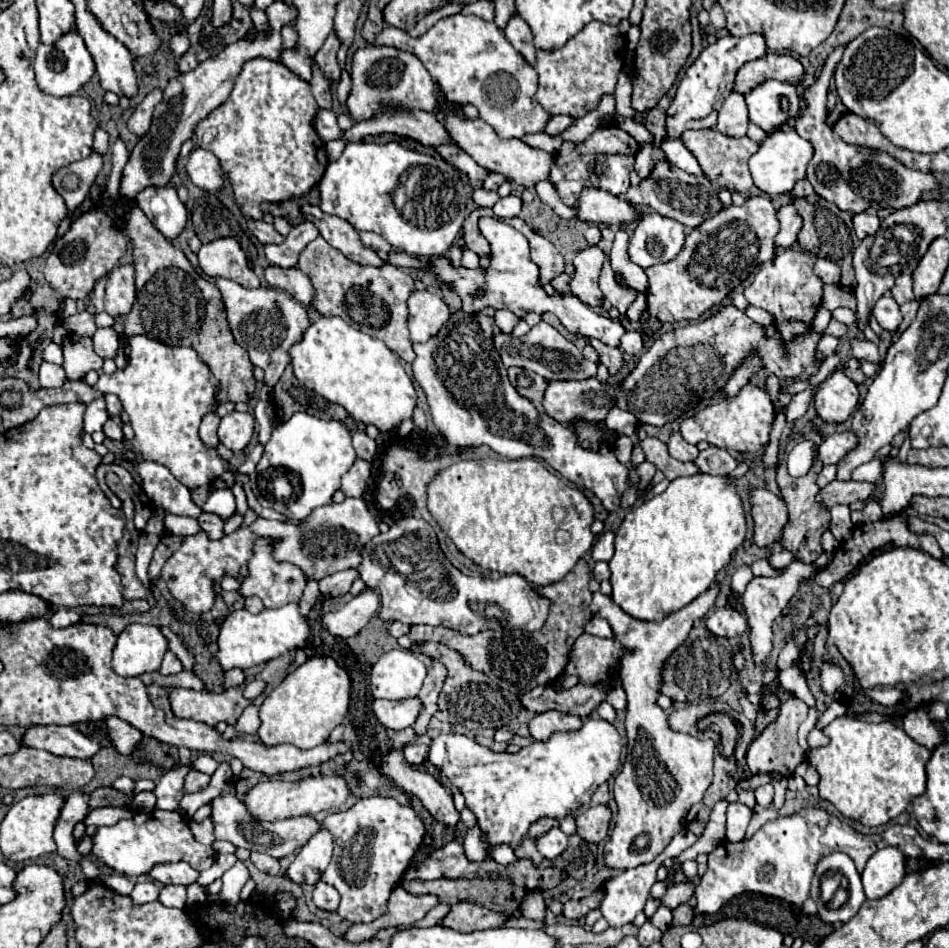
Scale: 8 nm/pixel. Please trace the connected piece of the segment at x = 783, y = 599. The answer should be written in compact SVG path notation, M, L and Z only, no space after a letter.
M793 561L779 577L755 577L747 585L747 591L743 593L743 607L745 607L745 615L747 615L749 643L751 643L755 665L769 665L769 657L771 657L771 649L773 649L773 621L781 615L785 605L799 591L799 585L805 583L807 579L813 579L815 573L817 573L817 569L813 563Z

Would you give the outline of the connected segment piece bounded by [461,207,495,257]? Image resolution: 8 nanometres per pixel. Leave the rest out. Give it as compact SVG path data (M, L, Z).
M475 209L463 223L463 239L465 239L465 247L475 251L479 257L491 257L491 245L489 241L481 235L479 227L477 227L477 221L479 217L495 217L491 209Z

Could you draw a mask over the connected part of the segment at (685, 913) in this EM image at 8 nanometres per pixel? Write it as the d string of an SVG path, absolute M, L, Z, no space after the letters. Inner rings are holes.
M679 905L677 909L673 909L673 925L691 925L695 917L695 911L691 905Z

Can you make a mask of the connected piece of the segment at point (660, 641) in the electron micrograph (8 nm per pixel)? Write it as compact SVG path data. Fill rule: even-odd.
M715 589L705 591L683 609L667 615L663 621L641 621L627 615L611 597L593 593L591 613L609 621L615 639L627 649L621 659L623 689L627 693L627 739L629 755L621 773L615 777L613 795L619 807L611 839L605 845L605 865L609 869L631 869L651 863L669 841L683 829L689 809L701 801L713 779L713 741L699 741L687 733L677 733L669 727L667 715L655 705L659 689L659 671L663 661L683 645L693 623L707 615L715 601Z

